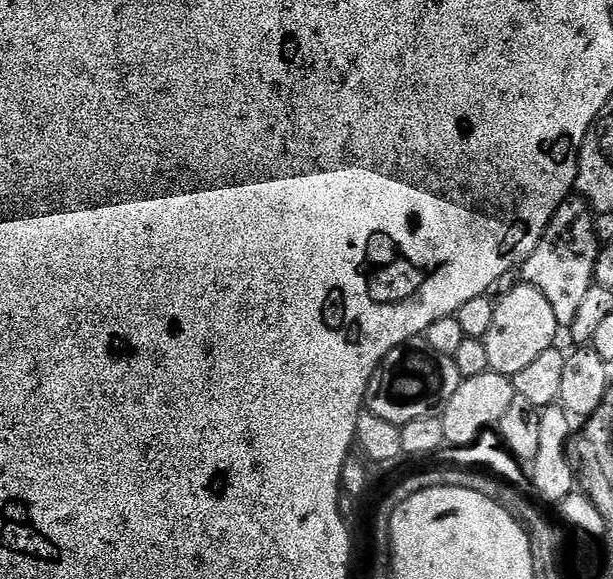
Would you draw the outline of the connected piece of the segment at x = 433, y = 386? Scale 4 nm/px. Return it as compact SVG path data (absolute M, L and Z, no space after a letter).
M413 340L394 348L394 352L384 357L368 385L364 397L366 410L399 427L410 420L434 418L447 406L454 392L458 392L461 381L458 364L454 364L452 355L430 348L427 340Z

